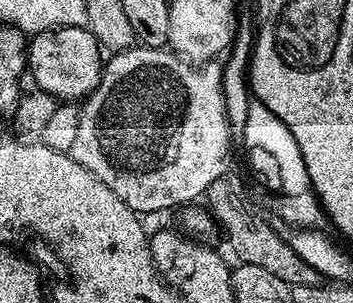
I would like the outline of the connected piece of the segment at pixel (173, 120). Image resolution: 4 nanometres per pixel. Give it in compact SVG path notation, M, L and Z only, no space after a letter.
M148 47L125 49L122 53L112 54L104 62L100 83L93 88L88 97L84 98L81 105L79 131L73 140L75 149L78 149L75 156L83 167L87 167L87 171L91 171L91 175L103 179L103 183L107 183L107 187L111 187L111 191L115 191L115 195L119 195L119 199L123 199L123 203L127 203L127 207L131 207L134 213L146 215L145 213L157 213L160 209L175 208L176 210L178 207L196 202L206 196L211 183L219 179L219 175L230 172L229 143L231 143L231 136L228 119L225 117L224 91L221 89L222 66L217 64L216 60L212 60L196 65L186 61L184 57L177 56L168 48L151 49Z

